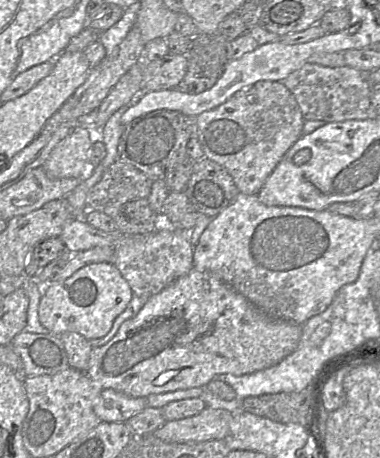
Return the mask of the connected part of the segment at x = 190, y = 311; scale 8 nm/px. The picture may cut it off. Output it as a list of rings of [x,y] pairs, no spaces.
[[[193,268],[147,298],[141,310],[124,321],[108,343],[94,348],[85,373],[103,389],[114,389],[134,398],[147,398],[205,387],[221,374],[241,376],[272,367],[296,350],[301,333],[302,325],[264,314],[216,276]]]

